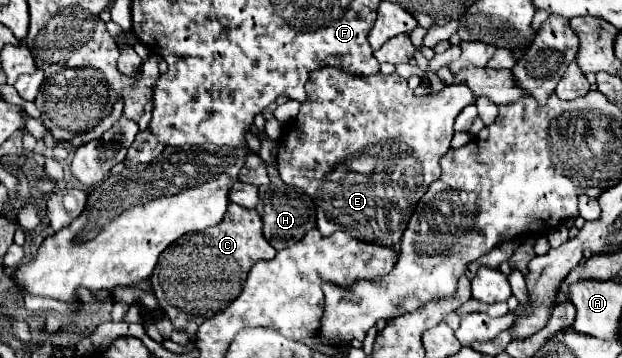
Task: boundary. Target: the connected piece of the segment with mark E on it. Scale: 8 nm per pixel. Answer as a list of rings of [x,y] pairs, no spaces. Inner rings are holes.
[[[339,69],[313,71],[305,91],[307,101],[301,105],[295,123],[285,131],[277,149],[277,169],[283,183],[315,193],[311,193],[311,197],[317,207],[317,229],[325,237],[335,231],[345,231],[355,239],[393,247],[401,239],[427,187],[439,179],[439,159],[451,149],[453,121],[463,107],[475,103],[473,93],[465,83],[459,83],[445,87],[439,95],[417,97],[409,89],[407,79],[397,73],[375,73],[363,77]],[[329,179],[337,181],[339,189],[325,191],[323,187]]]

